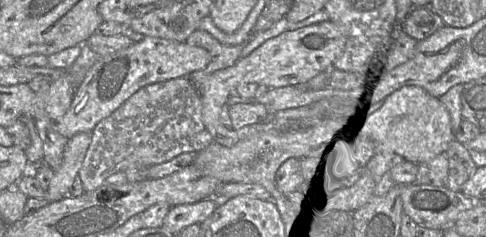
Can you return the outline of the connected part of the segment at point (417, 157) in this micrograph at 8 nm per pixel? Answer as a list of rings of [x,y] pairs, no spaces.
[[[407,87],[386,99],[368,117],[356,123],[339,125],[339,140],[343,137],[363,137],[372,145],[372,153],[374,151],[392,152],[404,160],[420,164],[444,154],[450,142],[455,139],[455,134],[452,131],[450,114],[438,98],[431,96],[421,87]]]

